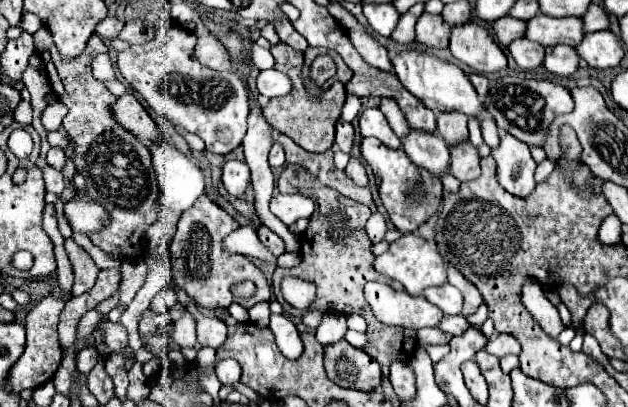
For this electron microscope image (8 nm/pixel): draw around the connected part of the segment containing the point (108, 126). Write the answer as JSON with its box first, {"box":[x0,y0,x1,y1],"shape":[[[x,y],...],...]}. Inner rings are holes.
{"box":[35,26,161,260],"shape":[[[43,26],[35,32],[35,48],[45,64],[53,94],[69,108],[63,118],[63,128],[73,144],[73,164],[87,180],[89,196],[101,202],[113,218],[101,232],[91,236],[91,240],[107,254],[129,256],[125,260],[141,260],[145,252],[145,228],[157,220],[155,206],[161,190],[157,184],[157,174],[153,172],[149,148],[145,148],[135,136],[113,120],[109,104],[115,96],[103,82],[93,78],[91,60],[95,54],[107,52],[107,46],[97,34],[93,34],[85,46],[85,52],[77,56],[77,60],[61,60],[49,30]]]}

